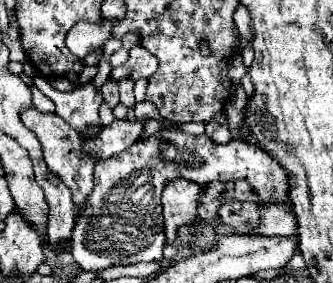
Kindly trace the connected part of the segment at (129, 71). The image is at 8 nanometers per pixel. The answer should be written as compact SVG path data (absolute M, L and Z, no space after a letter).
M136 45L130 49L130 59L122 65L122 67L116 67L112 71L112 77L114 79L132 79L132 81L138 81L138 79L148 79L154 71L158 69L158 59L148 53L144 47Z

